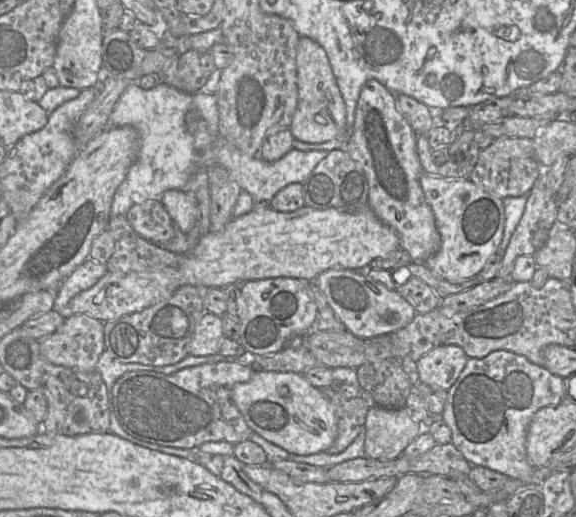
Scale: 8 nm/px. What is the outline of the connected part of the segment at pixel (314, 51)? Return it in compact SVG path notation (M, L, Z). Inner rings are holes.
M301 36L296 55L298 102L289 126L295 140L306 143L323 143L346 134L346 107L329 58L315 40Z

